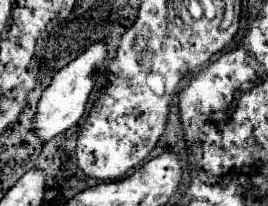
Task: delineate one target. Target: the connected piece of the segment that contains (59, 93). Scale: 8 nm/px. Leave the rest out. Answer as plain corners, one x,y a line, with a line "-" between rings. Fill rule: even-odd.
95,43
85,53
81,53
75,61
71,61
69,65
65,65
61,71
55,73
51,85
43,91
43,95
41,95
39,103
37,103
37,113
35,113
33,123
31,123
35,135
43,143
51,141
55,135
59,135
59,133
63,133
69,127
79,123
79,119
85,113
85,105
87,105
87,99
89,99
89,93
93,91
95,71
101,65
101,61
105,59
105,55
107,55
105,43

